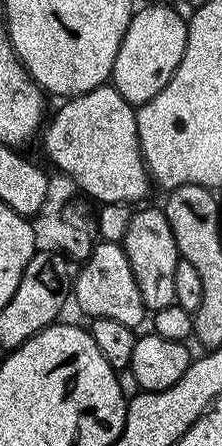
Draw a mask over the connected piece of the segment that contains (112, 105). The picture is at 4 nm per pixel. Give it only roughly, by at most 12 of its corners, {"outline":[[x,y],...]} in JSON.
{"outline":[[114,86],[68,98],[41,130],[54,169],[99,204],[153,183]]}

